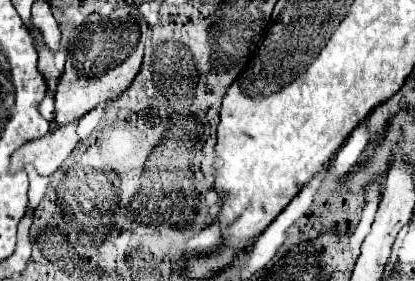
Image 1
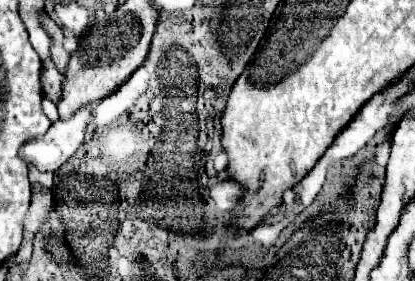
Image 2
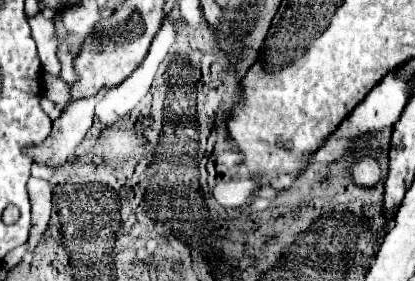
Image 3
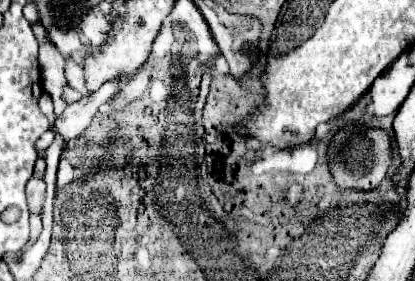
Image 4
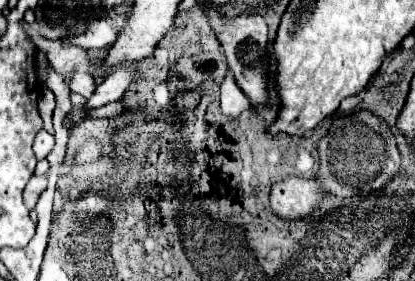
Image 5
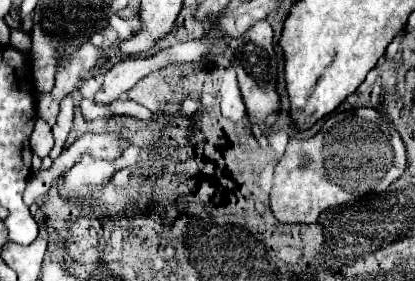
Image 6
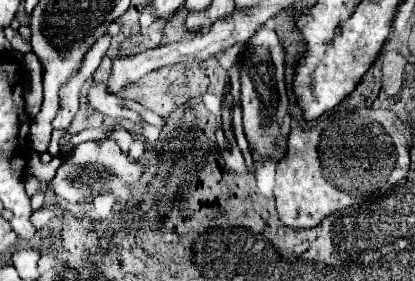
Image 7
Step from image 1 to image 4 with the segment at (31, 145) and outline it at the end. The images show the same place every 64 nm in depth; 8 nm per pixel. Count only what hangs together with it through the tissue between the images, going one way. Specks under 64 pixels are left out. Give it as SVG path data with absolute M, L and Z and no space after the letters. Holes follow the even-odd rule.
M118 78L108 80L108 82L102 84L100 90L96 90L94 94L78 100L78 102L74 102L74 104L70 104L70 106L62 112L62 116L56 120L54 132L58 132L58 134L64 138L66 144L68 144L70 140L78 138L78 136L88 128L88 124L90 124L90 120L94 118L96 110L98 110L102 104L106 104L110 98L114 98L114 96L118 94L120 84L122 84L122 78L120 78L120 81Z

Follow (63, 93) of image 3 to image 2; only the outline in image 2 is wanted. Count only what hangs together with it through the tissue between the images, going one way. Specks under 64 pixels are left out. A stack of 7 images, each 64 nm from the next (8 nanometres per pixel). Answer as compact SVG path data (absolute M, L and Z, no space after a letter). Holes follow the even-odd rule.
M46 60L42 64L42 88L44 88L44 96L48 100L52 100L54 104L60 102L60 96L62 96L62 74L56 70L52 60Z

